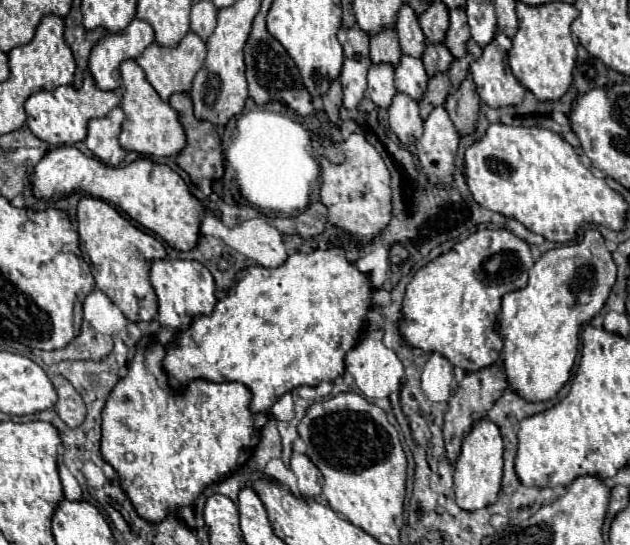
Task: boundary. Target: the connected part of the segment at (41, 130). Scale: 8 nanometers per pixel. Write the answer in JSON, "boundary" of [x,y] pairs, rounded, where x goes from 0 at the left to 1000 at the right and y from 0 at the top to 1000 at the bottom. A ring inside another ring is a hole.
{"boundary":[[[135,138],[132,156],[125,163],[119,160],[90,160],[84,167],[62,167],[52,171],[43,185],[40,185],[40,204],[43,204],[43,229],[52,240],[56,251],[62,251],[65,259],[90,270],[90,266],[116,266],[122,259],[132,259],[138,251],[138,226],[141,218],[157,218],[167,215],[179,196],[189,193],[189,174],[183,167],[160,167],[151,160],[151,149],[144,138]]]}

